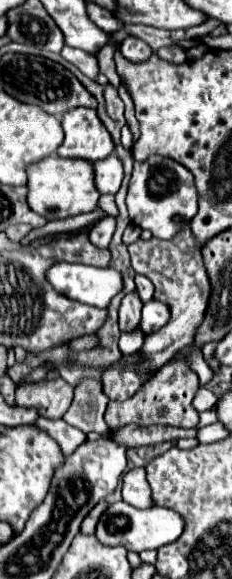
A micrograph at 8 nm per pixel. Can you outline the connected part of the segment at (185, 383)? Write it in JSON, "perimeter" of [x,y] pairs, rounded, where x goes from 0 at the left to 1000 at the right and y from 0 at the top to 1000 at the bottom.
{"perimeter":[[[737,622],[711,629],[685,646],[668,646],[616,670],[539,694],[470,694],[453,708],[453,729],[470,739],[513,739],[547,732],[599,732],[599,736],[651,736],[651,732],[711,732],[711,736],[763,736],[763,739],[841,739],[858,732],[858,715],[832,705],[832,684],[858,674],[858,656],[841,639],[789,622]]]}

